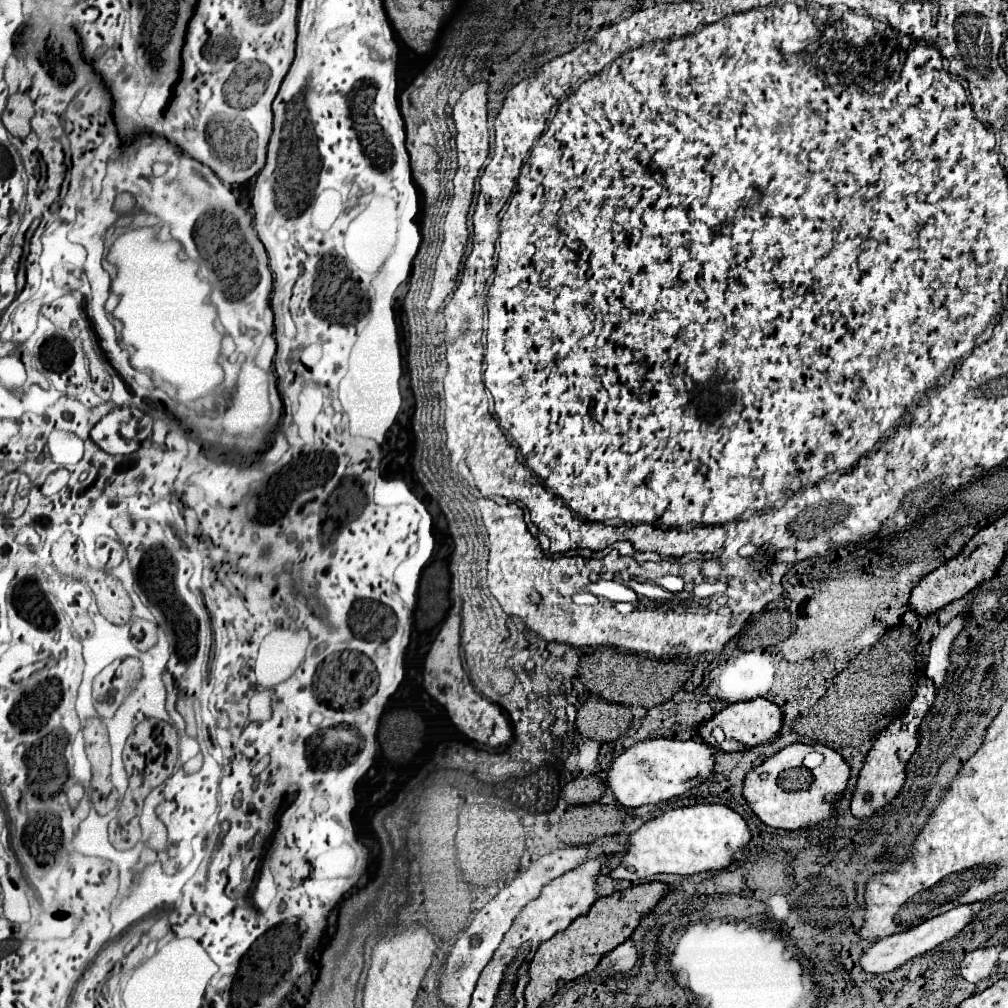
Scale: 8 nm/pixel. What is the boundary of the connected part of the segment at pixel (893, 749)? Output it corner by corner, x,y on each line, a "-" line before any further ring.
920,676
918,686
916,686
916,694
914,694
910,706
904,708
902,718
896,718
892,724
888,724
878,734
876,742
872,744
872,750
864,758
862,770
858,774
858,782
856,782
854,792
852,792
850,810
856,818
860,818
860,820
870,818
878,808
888,804
900,792
900,788
904,784
904,766
918,746
918,726
920,726
922,718
926,716
928,708
934,704
934,690
936,690
934,682
926,676

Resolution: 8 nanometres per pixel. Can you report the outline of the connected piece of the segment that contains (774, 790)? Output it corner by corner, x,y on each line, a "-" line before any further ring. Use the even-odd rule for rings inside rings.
796,742
782,748
772,758
764,760
760,766
752,768
744,776
742,796
762,824
772,828
798,830
800,826
816,824
834,814
834,802
840,798
842,790
846,788
848,774
850,774
850,766
842,760
838,752
822,744
808,746
-
810,752
822,754
822,762
814,768
804,764
804,758

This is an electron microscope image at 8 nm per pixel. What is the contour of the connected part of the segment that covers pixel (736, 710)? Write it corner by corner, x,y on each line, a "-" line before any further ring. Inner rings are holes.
754,698
748,702
736,702
736,704
726,706
724,710
720,710
714,718
704,722
702,726
698,726
698,736
702,736
704,742
708,744
712,740
710,732
716,726
722,728
722,732
724,732
724,742
720,742
716,748
720,748
722,752
736,752
736,750
758,746
760,742
770,742
772,738
776,738
776,734
782,728
782,710
764,698

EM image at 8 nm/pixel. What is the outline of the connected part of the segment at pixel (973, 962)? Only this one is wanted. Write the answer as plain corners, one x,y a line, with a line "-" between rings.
998,944
992,948
980,948
968,952
960,962
960,974
968,982
988,980
992,972
998,970
998,954
1006,948
1006,944

